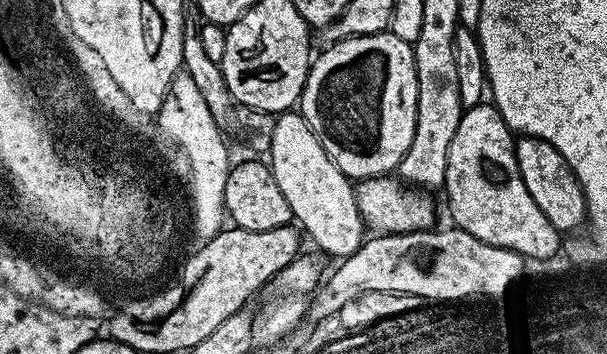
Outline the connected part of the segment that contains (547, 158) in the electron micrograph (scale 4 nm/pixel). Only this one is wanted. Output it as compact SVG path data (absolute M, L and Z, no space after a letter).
M521 136L516 141L516 158L522 183L526 183L526 191L530 191L530 199L538 203L538 211L542 211L546 219L550 219L553 227L567 231L585 224L584 189L578 183L574 170L566 163L566 159L562 159L562 155L553 145L540 137Z

